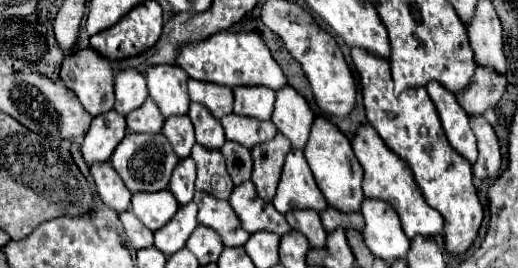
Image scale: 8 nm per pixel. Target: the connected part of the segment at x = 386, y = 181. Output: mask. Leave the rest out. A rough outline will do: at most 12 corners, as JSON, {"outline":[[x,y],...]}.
{"outline":[[370,124],[356,130],[364,196],[390,202],[408,238],[442,234],[412,170]]}

